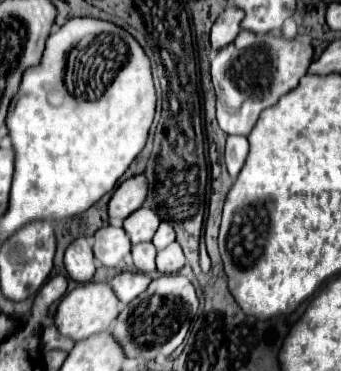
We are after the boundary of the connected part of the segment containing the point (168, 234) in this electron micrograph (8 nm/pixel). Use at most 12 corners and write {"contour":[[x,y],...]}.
{"contour":[[161,221],[153,245],[165,249],[175,241],[175,231]]}

